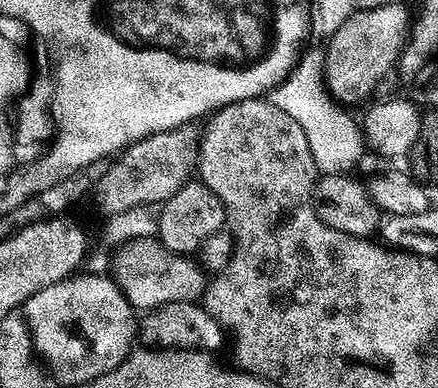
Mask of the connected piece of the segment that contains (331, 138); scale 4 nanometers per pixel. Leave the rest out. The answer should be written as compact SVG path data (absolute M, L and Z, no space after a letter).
M321 48L305 50L304 56L294 66L293 72L281 81L275 89L270 90L268 100L276 103L280 111L292 115L296 123L308 138L308 148L312 151L312 159L316 163L319 174L345 173L349 174L358 165L358 160L364 153L364 138L362 126L345 113L343 106L335 101L326 87L326 55Z

